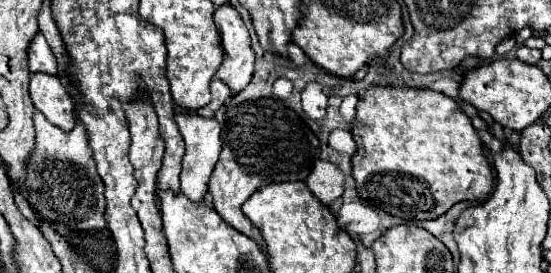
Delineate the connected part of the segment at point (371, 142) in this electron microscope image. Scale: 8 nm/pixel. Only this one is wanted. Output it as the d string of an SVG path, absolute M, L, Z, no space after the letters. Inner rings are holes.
M381 87L367 89L357 103L357 115L351 125L357 151L351 159L353 177L357 181L359 197L389 215L405 221L437 219L445 215L459 201L483 203L493 191L493 171L483 153L483 143L471 119L459 109L461 103L453 97L431 89L411 87Z

